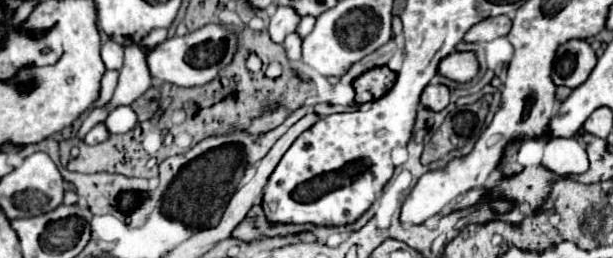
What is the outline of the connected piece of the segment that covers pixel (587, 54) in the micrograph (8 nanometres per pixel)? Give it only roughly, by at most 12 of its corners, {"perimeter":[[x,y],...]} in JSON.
{"perimeter":[[583,39],[557,49],[551,79],[575,89],[597,57]]}

